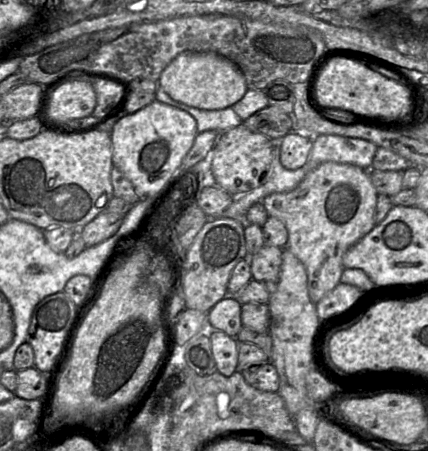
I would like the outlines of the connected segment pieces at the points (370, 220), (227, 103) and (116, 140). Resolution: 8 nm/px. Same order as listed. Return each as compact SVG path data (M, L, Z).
M325 162L309 172L301 183L292 191L273 193L263 199L263 204L269 216L281 220L287 231L286 247L304 265L308 278L308 295L316 304L339 283L344 268L345 253L376 225L375 210L378 192L374 187L369 170L356 165L336 162Z
M181 52L162 71L158 84L174 100L207 110L231 107L248 90L245 76L239 66L214 52Z
M154 100L134 113L124 114L114 124L111 132L113 166L117 167L132 182L140 199L153 197L173 174L181 168L182 160L191 149L197 134L197 122L191 114L177 107Z

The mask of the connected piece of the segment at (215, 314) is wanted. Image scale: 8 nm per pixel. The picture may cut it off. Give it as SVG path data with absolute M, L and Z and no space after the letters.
M227 293L226 297L217 302L207 312L208 328L225 332L231 337L236 337L241 328L242 303L235 294Z

